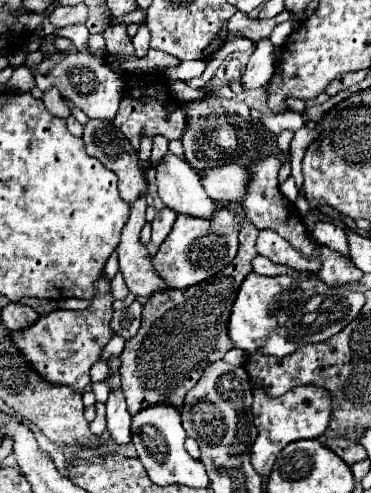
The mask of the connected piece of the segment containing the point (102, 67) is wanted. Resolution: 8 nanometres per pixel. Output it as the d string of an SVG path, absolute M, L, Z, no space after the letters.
M68 53L60 63L56 63L46 75L42 75L38 69L30 69L36 87L40 91L46 91L50 87L56 87L62 97L70 99L78 109L82 109L90 119L114 119L120 99L126 93L126 81L120 73L112 71L108 61L104 57L88 55L88 53Z

